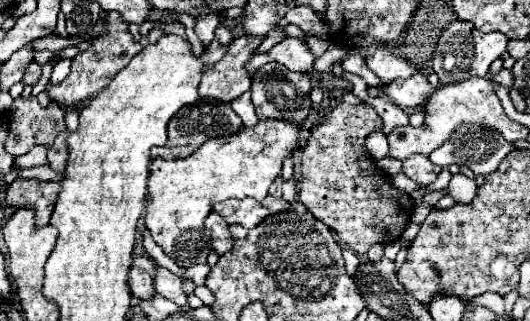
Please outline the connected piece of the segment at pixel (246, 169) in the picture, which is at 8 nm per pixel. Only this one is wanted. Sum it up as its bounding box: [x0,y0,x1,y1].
[144,120,300,268]

